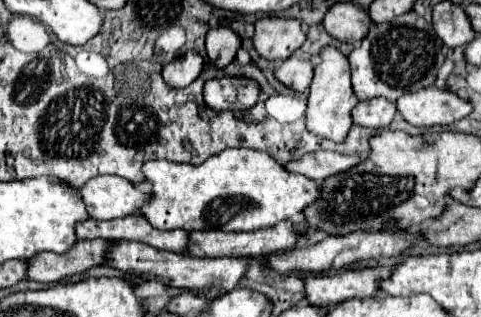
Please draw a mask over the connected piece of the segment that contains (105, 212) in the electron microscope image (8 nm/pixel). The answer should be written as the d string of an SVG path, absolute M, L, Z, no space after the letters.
M100 175L78 189L92 219L116 219L136 213L150 197L130 181L114 175Z

